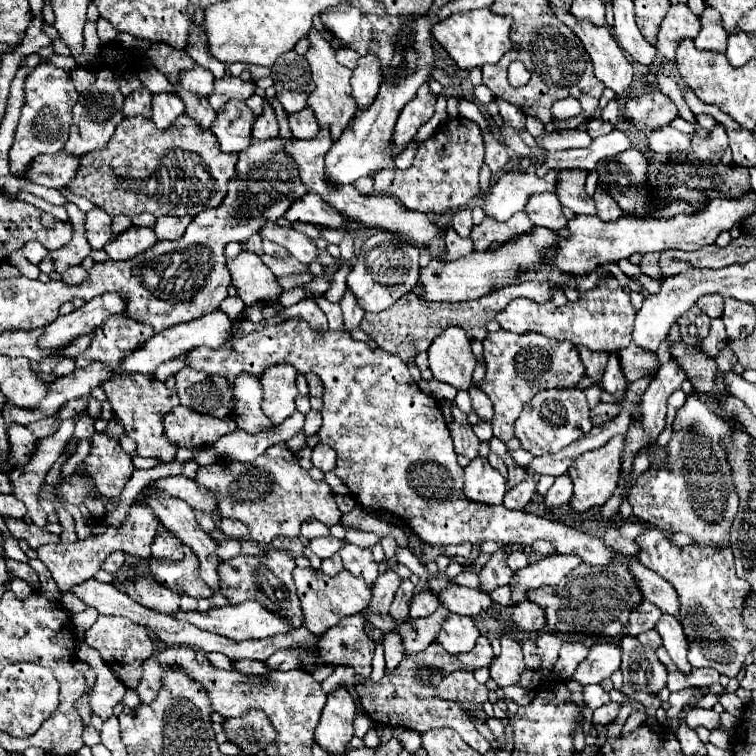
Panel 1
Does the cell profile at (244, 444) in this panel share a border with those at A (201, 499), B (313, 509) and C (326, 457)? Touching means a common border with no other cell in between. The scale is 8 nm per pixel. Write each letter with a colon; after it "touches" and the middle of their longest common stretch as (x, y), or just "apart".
A: apart
B: touches (235, 460)
C: apart

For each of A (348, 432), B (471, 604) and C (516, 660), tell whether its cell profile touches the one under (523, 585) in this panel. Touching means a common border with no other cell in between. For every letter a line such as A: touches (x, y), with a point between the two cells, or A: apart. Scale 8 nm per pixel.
A: touches (570, 554)
B: apart
C: apart

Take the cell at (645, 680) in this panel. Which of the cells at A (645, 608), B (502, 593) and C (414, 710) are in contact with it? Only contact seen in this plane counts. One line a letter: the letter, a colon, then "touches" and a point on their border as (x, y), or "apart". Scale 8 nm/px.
A: touches (629, 634)
B: apart
C: apart

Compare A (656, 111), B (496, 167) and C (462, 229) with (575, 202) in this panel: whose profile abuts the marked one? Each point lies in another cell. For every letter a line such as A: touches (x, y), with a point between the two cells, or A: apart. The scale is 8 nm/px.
A: apart
B: apart
C: apart

